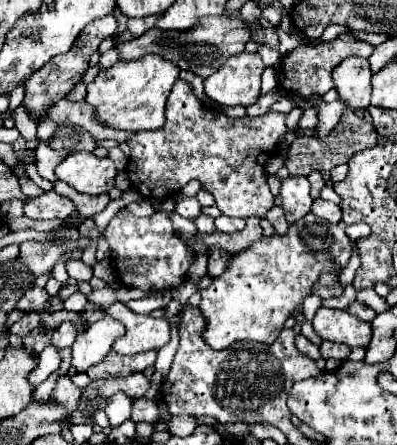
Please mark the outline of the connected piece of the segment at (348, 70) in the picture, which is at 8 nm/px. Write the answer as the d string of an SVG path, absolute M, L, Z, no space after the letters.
M348 57L332 71L332 79L336 83L336 91L340 93L340 101L348 107L368 107L370 105L370 79L372 73L368 69L368 59L364 57Z

